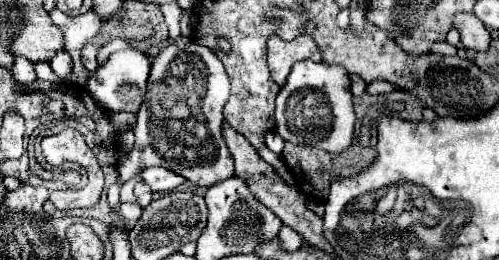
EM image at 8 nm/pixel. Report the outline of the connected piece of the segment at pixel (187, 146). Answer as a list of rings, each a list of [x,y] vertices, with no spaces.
[[[196,42],[162,48],[152,60],[148,92],[132,130],[136,144],[118,162],[120,178],[126,182],[136,174],[136,168],[164,166],[198,186],[210,188],[234,176],[234,162],[222,138],[222,108],[228,96],[228,74],[212,50]]]

